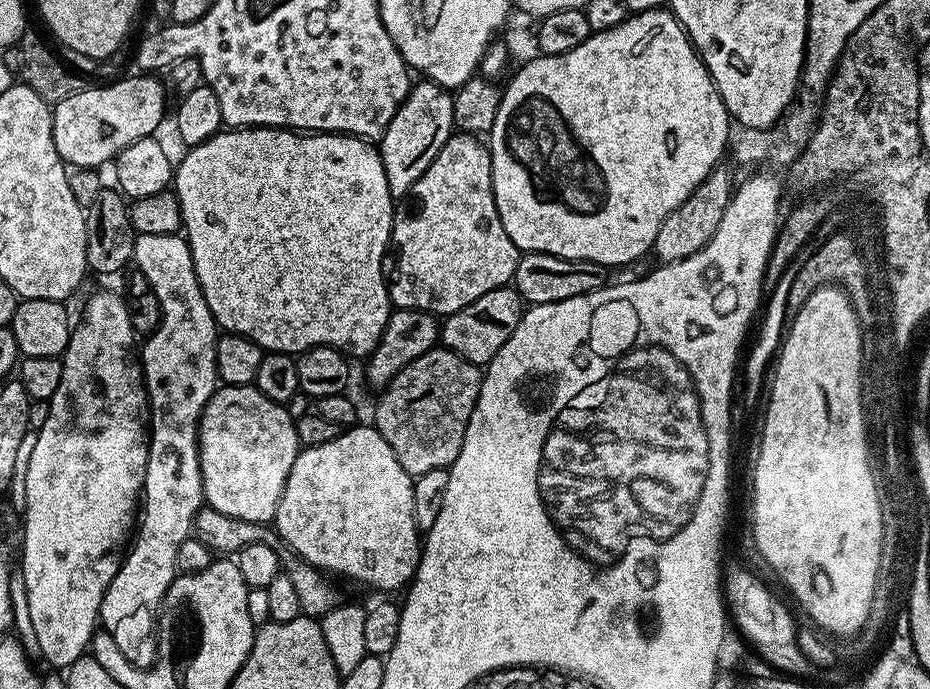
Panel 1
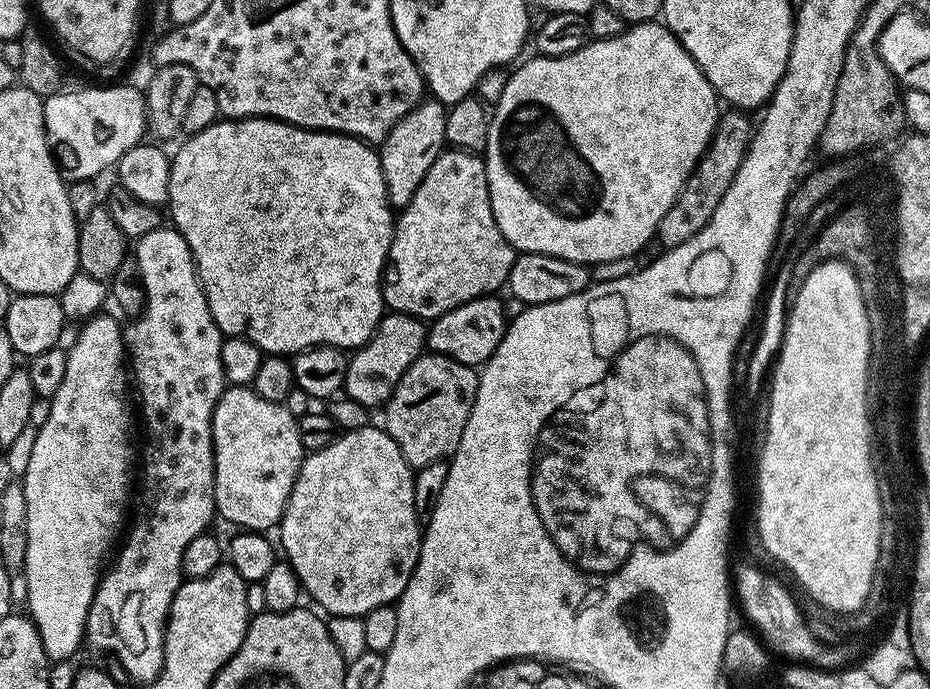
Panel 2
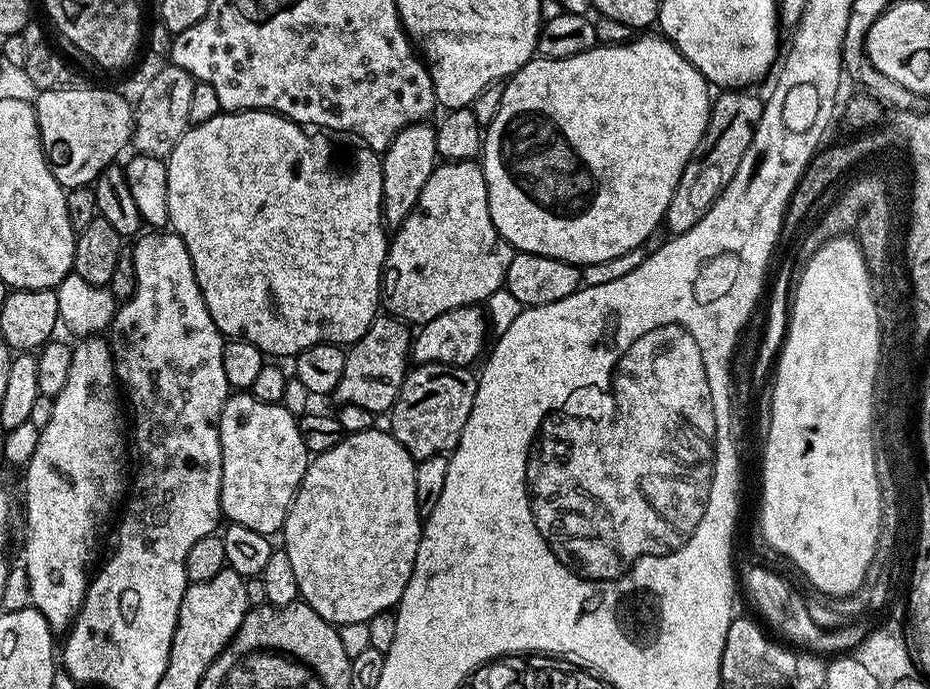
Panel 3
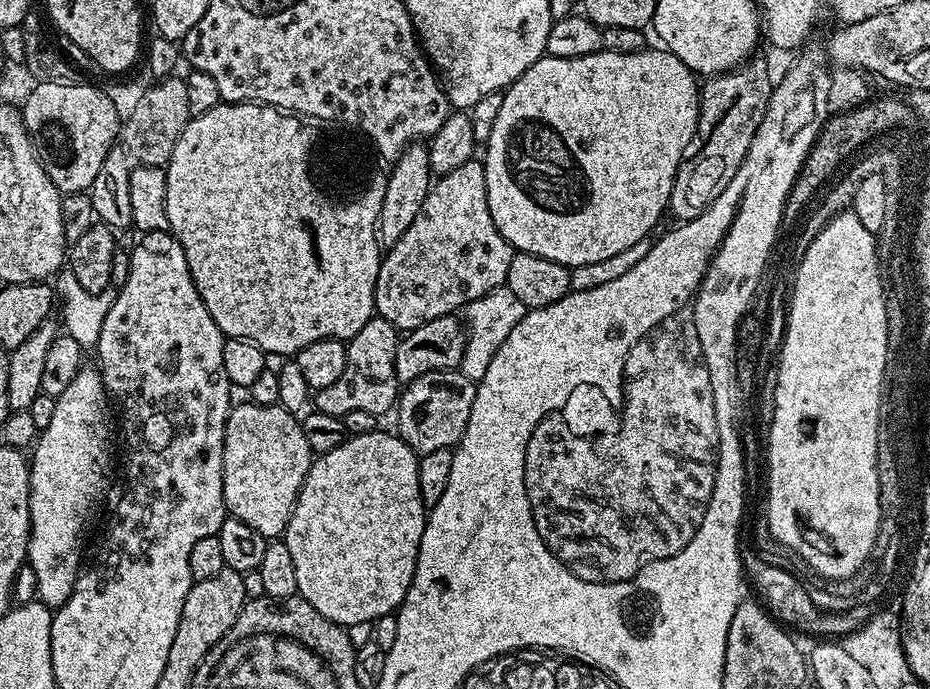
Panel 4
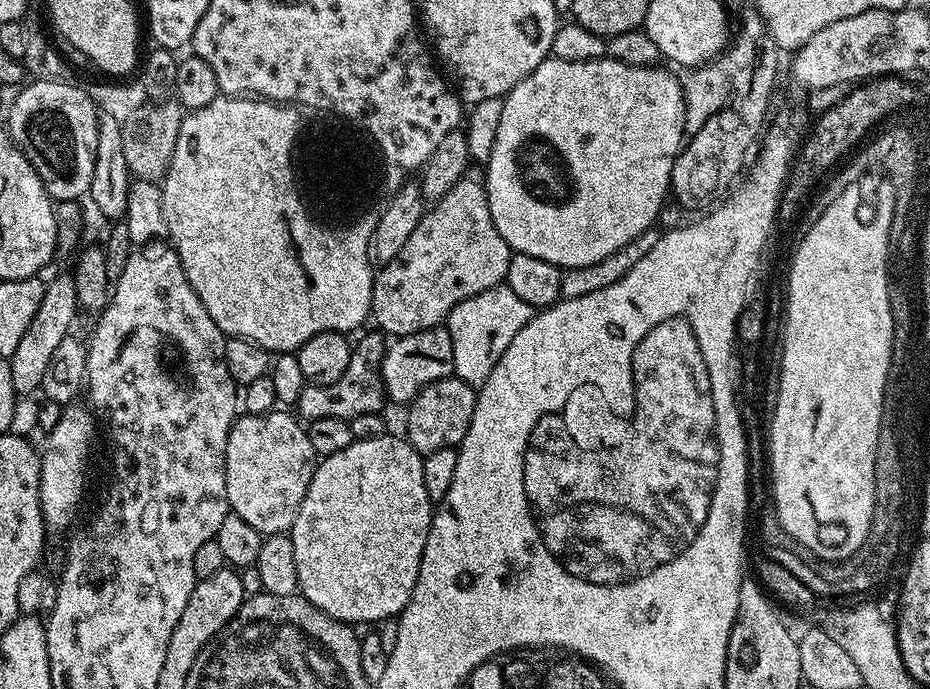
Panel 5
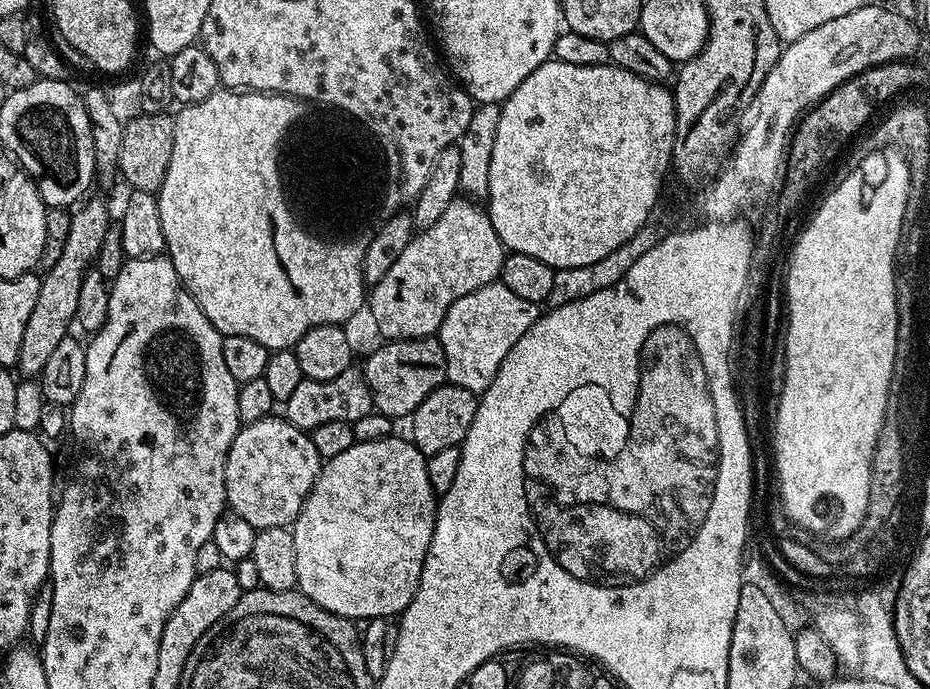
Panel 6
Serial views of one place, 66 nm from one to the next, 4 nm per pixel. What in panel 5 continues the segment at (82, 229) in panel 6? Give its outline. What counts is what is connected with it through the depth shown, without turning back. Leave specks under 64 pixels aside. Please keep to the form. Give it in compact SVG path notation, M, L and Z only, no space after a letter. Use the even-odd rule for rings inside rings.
M71 274L56 276L45 283L42 306L38 306L38 314L34 314L30 327L26 334L22 334L22 339L18 341L18 347L10 358L11 381L14 382L17 397L28 398L40 392L42 378L46 375L46 365L50 363L54 349L61 344L62 338L73 331L72 323L76 320L79 308L78 294L74 290L74 278Z

